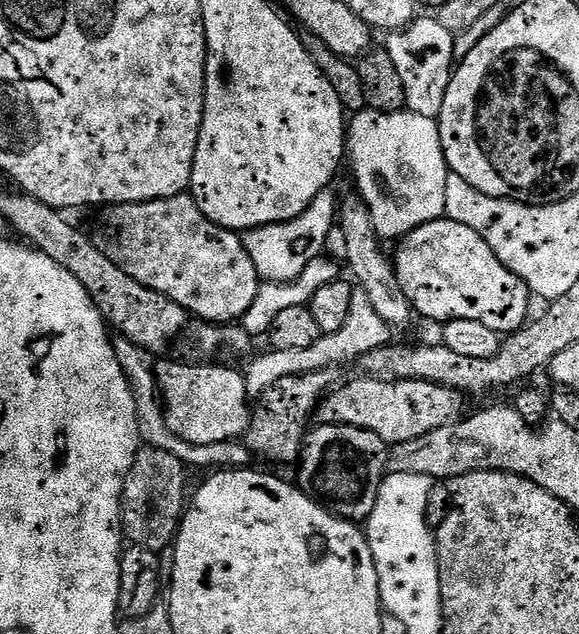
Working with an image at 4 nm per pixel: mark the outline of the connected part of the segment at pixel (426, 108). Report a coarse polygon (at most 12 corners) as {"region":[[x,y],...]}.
{"region":[[434,16],[389,33],[407,109],[439,119],[457,39]]}

